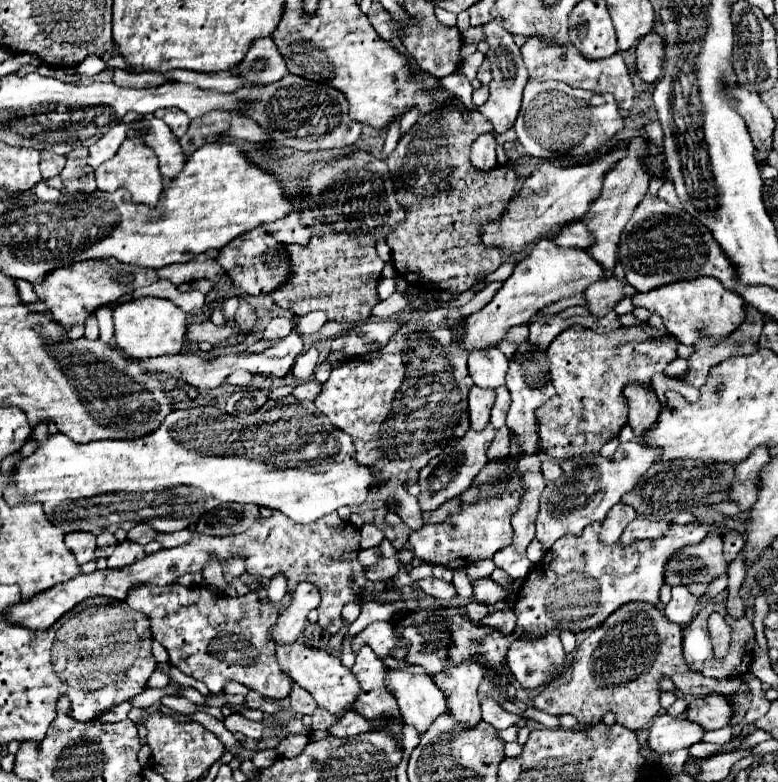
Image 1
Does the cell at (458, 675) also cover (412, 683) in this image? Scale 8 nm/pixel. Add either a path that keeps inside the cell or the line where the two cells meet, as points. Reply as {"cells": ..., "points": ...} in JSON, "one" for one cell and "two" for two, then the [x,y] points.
{"cells":"two","points":[[388,669],[409,669],[411,672],[428,674],[435,681],[437,688],[445,695],[448,713]]}

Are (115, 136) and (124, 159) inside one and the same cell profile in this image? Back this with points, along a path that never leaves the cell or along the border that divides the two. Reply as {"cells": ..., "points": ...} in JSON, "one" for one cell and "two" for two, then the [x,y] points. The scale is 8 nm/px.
{"cells":"two","points":[[94,169],[101,166],[103,162],[113,158],[119,151],[121,144],[128,137]]}

